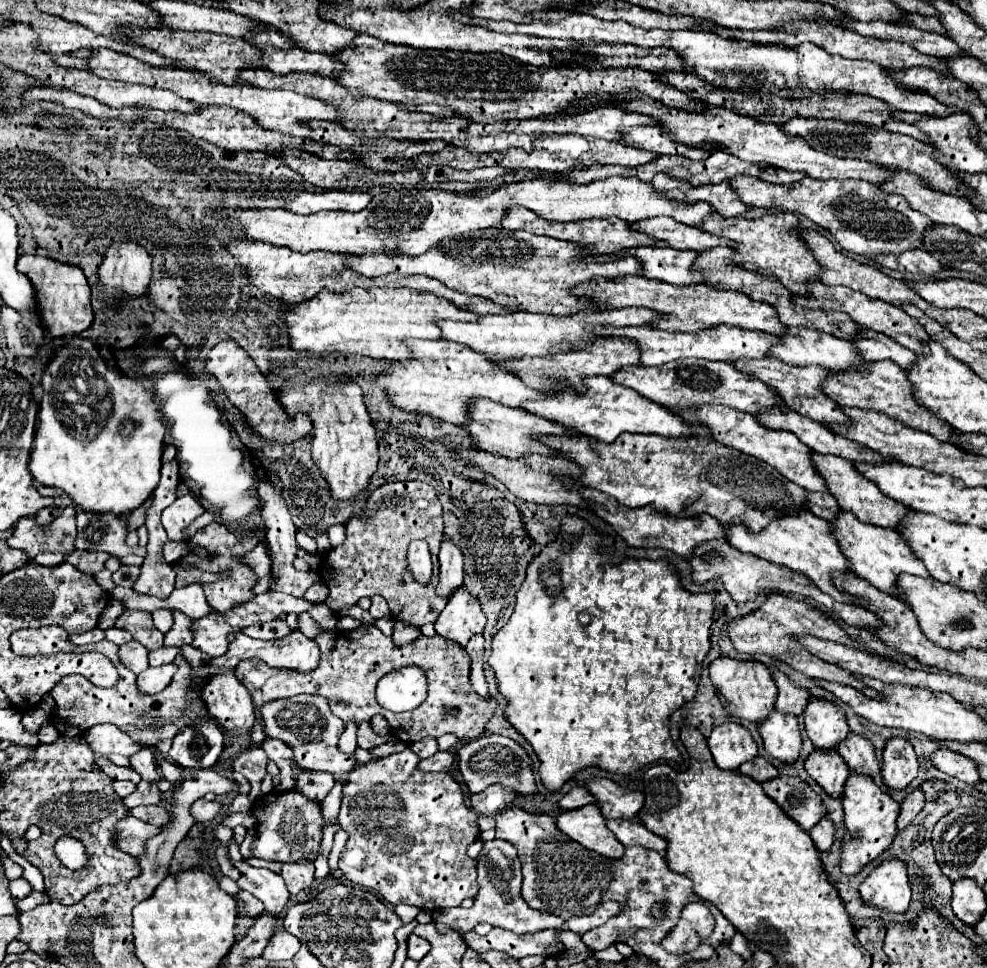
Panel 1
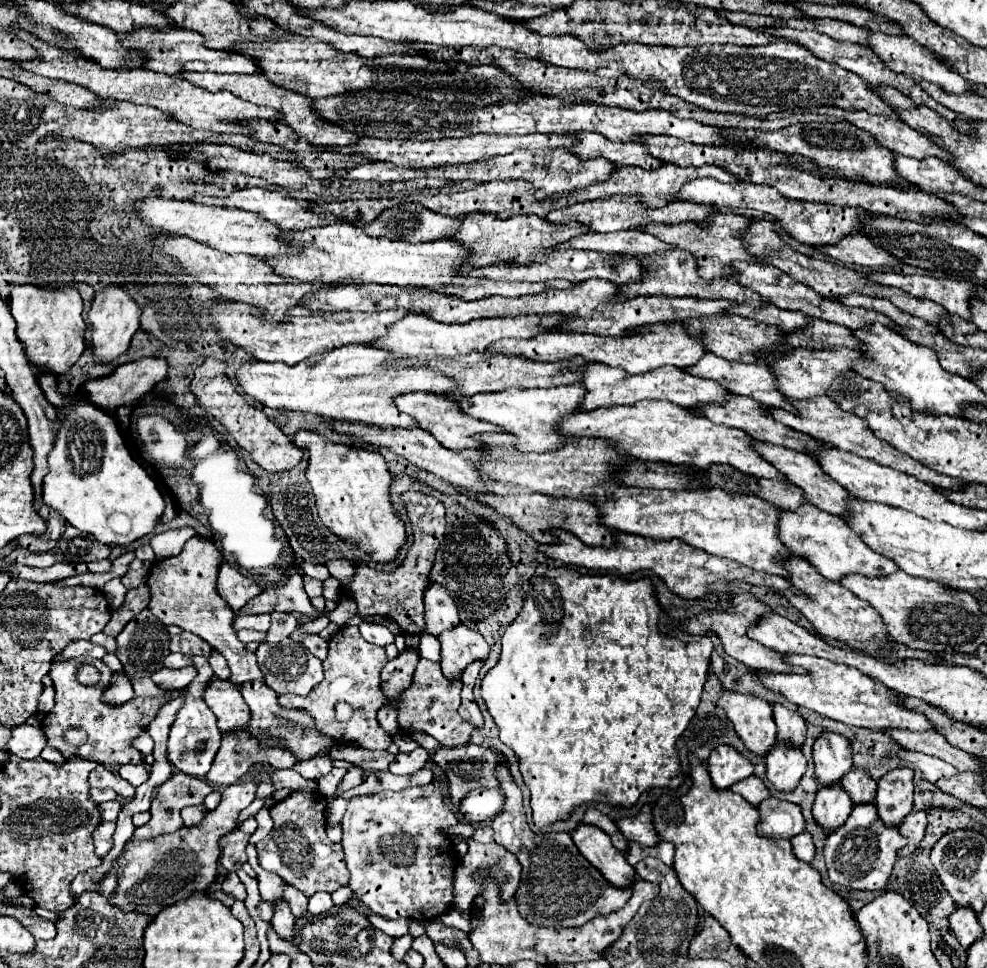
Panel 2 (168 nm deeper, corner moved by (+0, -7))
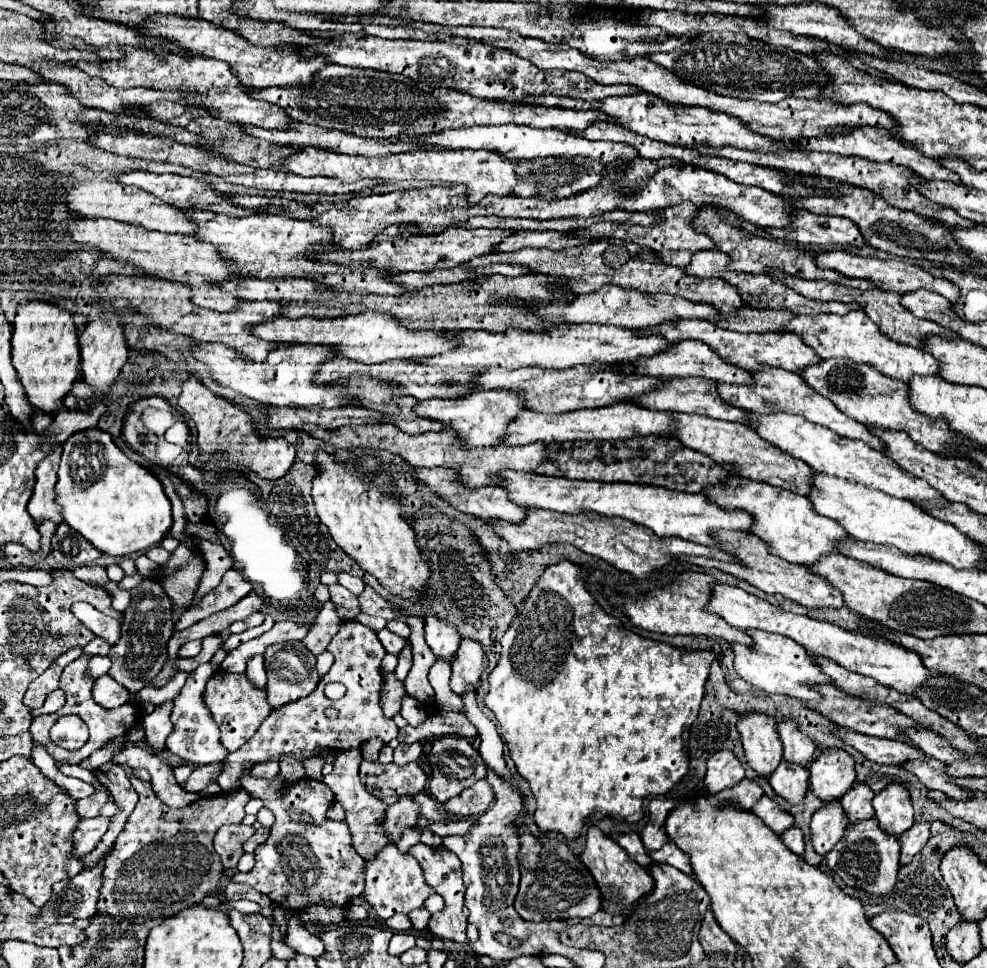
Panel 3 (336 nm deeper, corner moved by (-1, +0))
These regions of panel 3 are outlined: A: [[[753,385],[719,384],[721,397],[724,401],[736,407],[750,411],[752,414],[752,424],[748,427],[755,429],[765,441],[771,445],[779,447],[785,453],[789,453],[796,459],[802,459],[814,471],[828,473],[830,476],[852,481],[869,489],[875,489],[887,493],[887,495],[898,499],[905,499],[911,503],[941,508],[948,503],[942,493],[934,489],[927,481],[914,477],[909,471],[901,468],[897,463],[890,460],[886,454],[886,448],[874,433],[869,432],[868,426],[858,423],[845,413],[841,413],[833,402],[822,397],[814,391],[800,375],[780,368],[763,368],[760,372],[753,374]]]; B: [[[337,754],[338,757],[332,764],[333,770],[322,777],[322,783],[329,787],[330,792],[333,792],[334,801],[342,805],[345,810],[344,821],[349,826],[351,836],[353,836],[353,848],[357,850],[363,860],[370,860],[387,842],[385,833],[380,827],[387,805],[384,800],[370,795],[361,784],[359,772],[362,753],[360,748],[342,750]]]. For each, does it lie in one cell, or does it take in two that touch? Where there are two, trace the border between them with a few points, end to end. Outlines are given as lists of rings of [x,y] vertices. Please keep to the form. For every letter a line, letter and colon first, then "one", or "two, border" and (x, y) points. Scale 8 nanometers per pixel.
A: two, border (752, 414), (785, 413), (803, 416), (840, 436), (862, 440), (868, 446), (885, 454)
B: one

